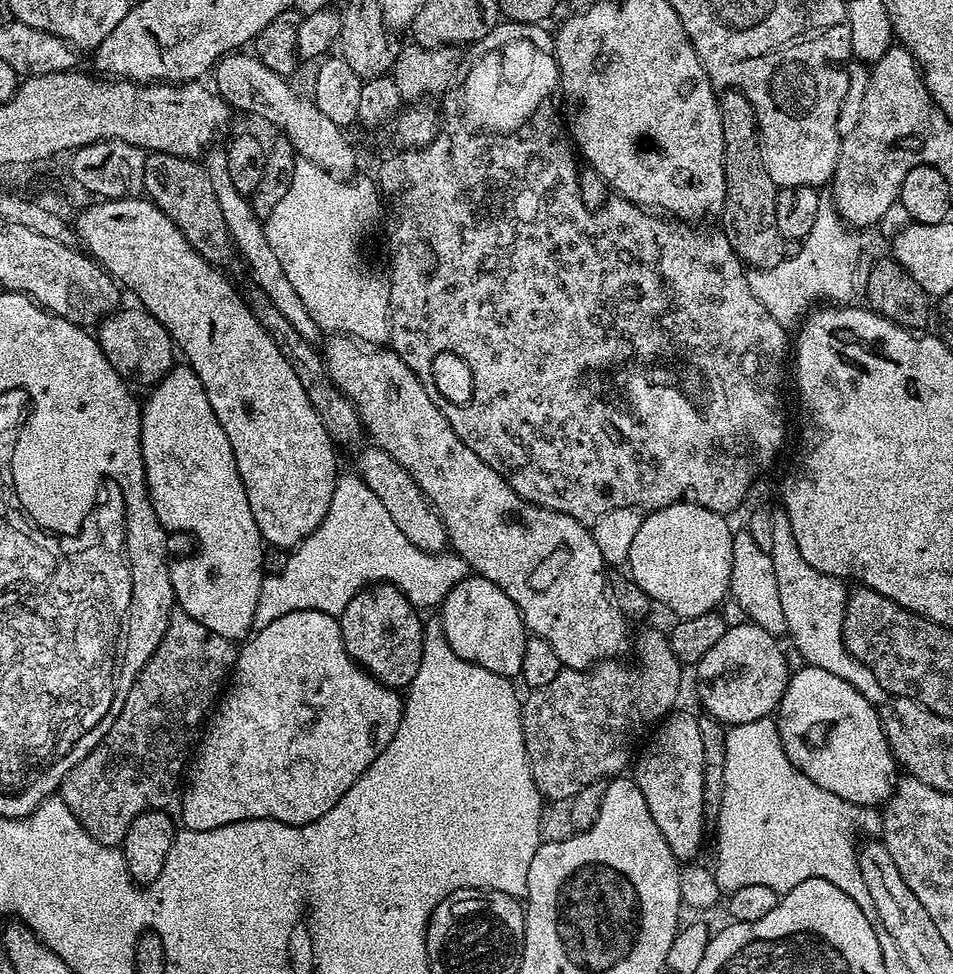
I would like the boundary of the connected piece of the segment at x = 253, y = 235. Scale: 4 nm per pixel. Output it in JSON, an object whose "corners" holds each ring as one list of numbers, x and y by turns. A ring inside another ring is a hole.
{"corners":[[209,151,203,157,202,167,208,173,210,186,214,186,214,198,218,198,218,210,222,210,222,218,228,227,235,251,238,253,239,259,241,256,248,263,248,272,252,275,251,283,260,288,262,294,266,294,266,298,270,298,270,302,274,302,278,314,282,314,282,318,286,318,286,322,290,322,290,326,294,326,294,330,298,330,298,334,302,334,304,340,316,342,318,339,317,341,319,341,322,329,314,322,314,318,310,318,310,310,306,310,302,298,298,298,298,293,294,290,290,278,286,278,286,270,282,270,282,262,278,262,278,258,274,255,274,250,271,249,270,242,266,238,261,217,254,214,245,193,239,192,230,179,227,151,216,151]]}

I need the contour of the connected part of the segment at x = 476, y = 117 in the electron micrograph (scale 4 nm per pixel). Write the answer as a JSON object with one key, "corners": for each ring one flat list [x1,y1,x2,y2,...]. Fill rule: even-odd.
{"corners":[[514,40,484,55,464,80,464,116,484,134,517,132,537,115,540,103,557,91,560,71,555,55,528,40]]}

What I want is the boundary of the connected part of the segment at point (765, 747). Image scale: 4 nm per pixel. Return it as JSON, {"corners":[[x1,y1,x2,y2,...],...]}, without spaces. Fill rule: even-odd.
{"corners":[[734,724,726,731,726,766,724,767,724,793,720,813,714,817,716,824,716,866,714,875,721,893,738,890,738,886,770,886,777,894,790,891,806,878,826,878,834,882,842,894,850,894,854,902,874,922,878,910,870,902,870,890,862,878,857,841,852,841,856,823,860,820,861,805,838,798,830,790,822,790,818,782,810,782,786,758,778,742,768,744,764,736,756,736,756,724]]}

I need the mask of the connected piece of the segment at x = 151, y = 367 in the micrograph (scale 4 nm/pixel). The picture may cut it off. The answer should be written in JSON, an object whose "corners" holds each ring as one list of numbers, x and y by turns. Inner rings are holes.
{"corners":[[123,308,99,321,98,339,102,354,106,354,106,362,114,366,119,376,132,382,137,380,140,384,148,384,147,386,155,385,157,380,162,379,174,367,172,335,143,308]]}

